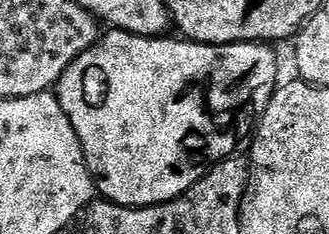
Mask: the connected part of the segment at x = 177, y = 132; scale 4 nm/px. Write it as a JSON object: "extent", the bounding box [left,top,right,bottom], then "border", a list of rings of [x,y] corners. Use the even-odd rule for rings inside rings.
{"extent":[54,30,280,208],"border":[[[108,30],[101,35],[90,50],[86,50],[62,74],[62,78],[54,89],[58,102],[70,118],[70,126],[74,126],[74,134],[78,134],[78,142],[84,151],[86,166],[90,170],[92,180],[96,183],[97,193],[112,204],[121,204],[127,208],[145,208],[155,204],[165,204],[178,198],[190,186],[194,186],[220,160],[237,155],[236,147],[247,141],[256,131],[260,115],[266,110],[270,98],[275,94],[280,76],[280,64],[276,61],[276,52],[271,43],[249,42],[247,44],[198,44],[195,40],[175,38],[168,40],[158,36],[139,36],[129,32]]]}

